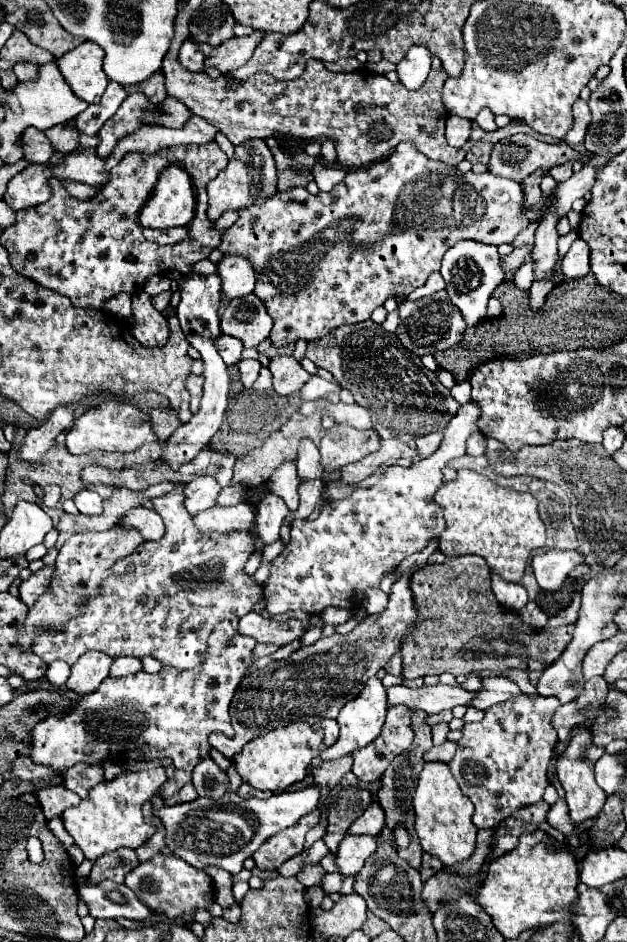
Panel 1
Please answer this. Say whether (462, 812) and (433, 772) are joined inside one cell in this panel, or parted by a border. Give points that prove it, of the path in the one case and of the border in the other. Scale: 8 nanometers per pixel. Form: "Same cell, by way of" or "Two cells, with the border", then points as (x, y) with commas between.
Same cell, by way of (444, 796)

